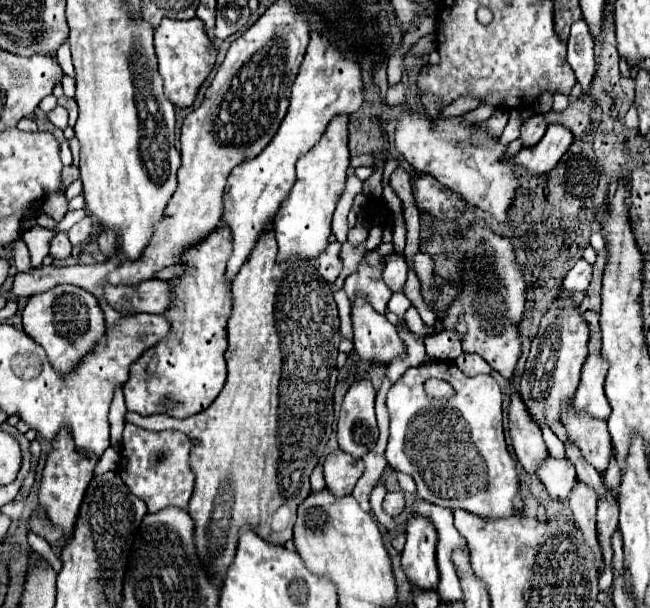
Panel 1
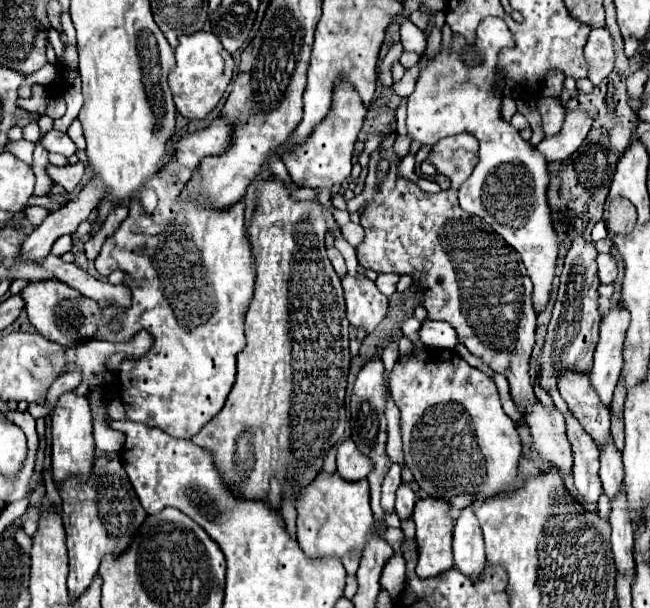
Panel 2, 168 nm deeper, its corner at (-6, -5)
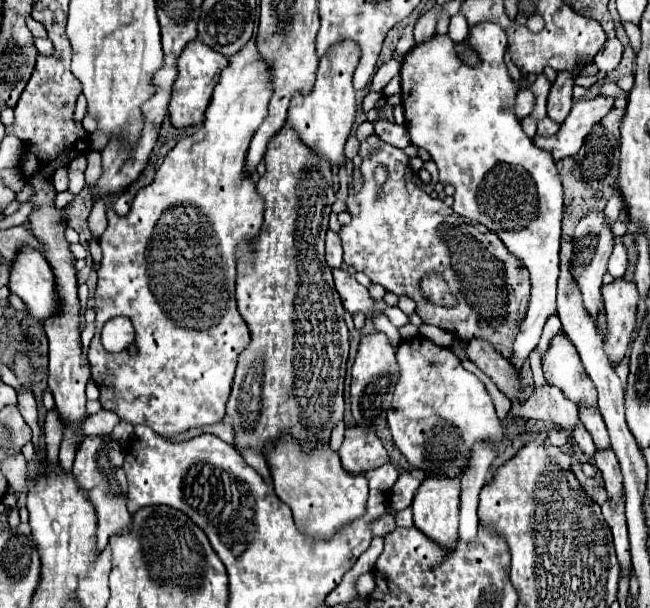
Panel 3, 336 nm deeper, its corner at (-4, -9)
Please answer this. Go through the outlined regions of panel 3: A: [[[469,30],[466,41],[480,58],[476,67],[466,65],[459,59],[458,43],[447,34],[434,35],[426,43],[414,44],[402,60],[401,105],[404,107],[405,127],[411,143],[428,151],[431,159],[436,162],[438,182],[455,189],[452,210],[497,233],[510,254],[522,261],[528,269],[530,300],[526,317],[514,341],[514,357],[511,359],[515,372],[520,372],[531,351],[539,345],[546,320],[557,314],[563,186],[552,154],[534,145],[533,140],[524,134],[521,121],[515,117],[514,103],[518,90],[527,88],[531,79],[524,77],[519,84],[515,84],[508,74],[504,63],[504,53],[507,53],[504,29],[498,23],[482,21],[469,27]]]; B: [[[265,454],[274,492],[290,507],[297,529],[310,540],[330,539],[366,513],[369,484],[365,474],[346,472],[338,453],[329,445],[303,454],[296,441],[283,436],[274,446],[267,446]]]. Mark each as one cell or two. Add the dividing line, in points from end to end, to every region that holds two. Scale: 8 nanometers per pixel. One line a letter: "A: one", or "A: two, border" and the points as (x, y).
A: one
B: one

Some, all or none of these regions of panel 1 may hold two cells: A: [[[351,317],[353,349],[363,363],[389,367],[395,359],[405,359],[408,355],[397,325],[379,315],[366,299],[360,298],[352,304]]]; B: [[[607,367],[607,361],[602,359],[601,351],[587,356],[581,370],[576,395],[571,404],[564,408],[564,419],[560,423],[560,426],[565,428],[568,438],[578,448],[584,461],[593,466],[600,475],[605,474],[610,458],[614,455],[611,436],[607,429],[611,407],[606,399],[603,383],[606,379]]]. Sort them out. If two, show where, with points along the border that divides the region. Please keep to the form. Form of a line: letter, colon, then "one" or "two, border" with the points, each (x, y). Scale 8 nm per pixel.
A: one
B: two, border (571, 403), (579, 413), (606, 421)

